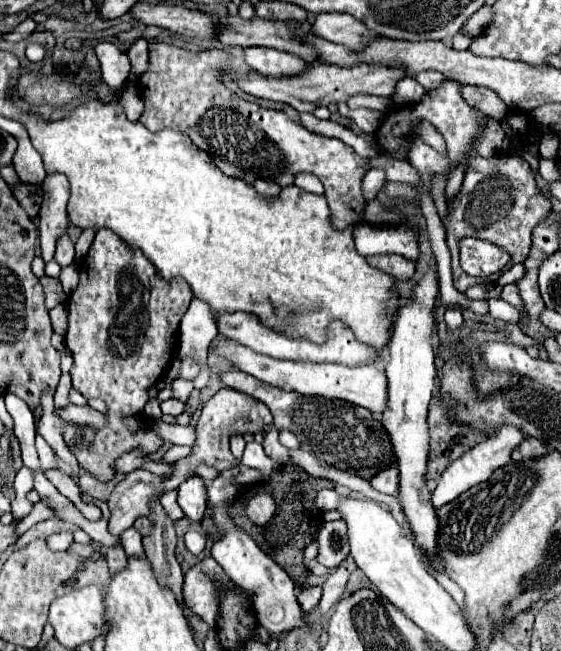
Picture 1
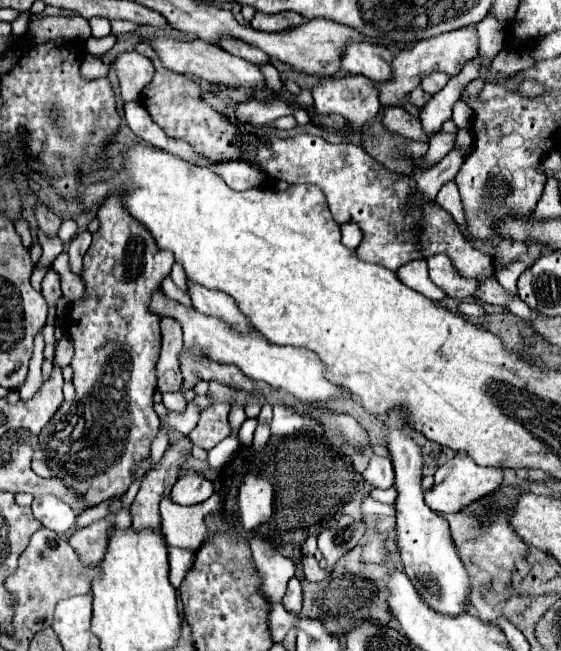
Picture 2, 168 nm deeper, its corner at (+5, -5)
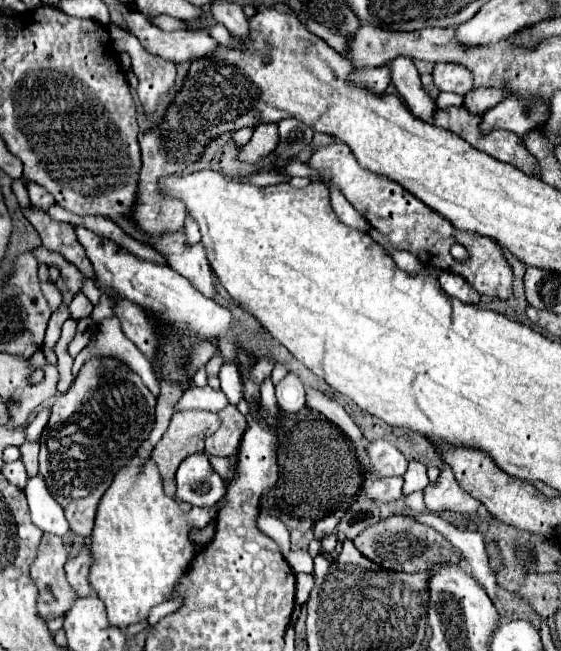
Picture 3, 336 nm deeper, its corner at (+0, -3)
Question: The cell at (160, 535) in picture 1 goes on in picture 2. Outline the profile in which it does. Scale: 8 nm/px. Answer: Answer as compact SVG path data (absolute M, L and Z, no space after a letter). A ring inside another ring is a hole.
M184 436L176 444L170 444L162 460L144 476L140 490L130 506L134 530L160 528L158 504L162 498L170 494L174 482L178 480L178 470L184 468L188 458L192 456L190 450L192 450L192 442L188 436Z

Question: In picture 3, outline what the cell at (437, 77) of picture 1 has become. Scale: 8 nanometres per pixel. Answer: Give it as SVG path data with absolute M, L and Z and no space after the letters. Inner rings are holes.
M435 64L433 70L433 82L441 92L455 92L459 96L465 96L471 90L469 70L457 64Z

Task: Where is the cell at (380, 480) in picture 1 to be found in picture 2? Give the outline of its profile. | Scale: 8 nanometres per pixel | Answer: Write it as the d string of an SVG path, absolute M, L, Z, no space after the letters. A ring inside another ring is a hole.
M374 454L370 458L370 464L364 472L364 478L376 486L376 488L390 488L394 486L394 468L390 456L378 456Z

